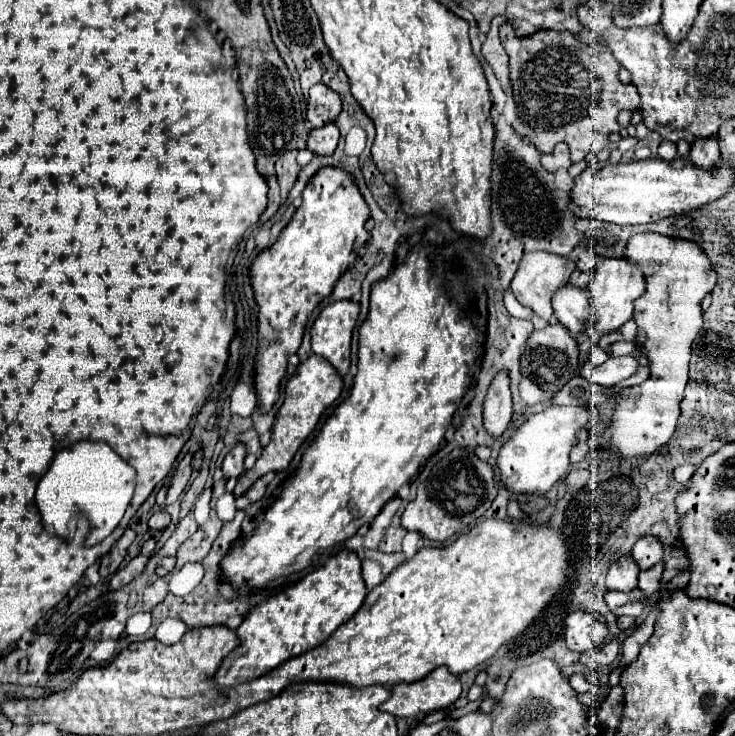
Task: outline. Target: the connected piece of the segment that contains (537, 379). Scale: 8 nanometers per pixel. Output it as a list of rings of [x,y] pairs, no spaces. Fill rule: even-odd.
[[[547,324],[541,330],[535,330],[521,354],[521,372],[533,380],[541,390],[557,394],[577,372],[579,372],[579,348],[569,330],[561,324]]]

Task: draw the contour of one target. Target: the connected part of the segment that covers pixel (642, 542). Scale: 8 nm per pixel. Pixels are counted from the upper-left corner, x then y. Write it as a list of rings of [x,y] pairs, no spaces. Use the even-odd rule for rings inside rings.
[[[639,536],[635,546],[633,546],[633,560],[639,564],[641,570],[649,570],[651,568],[651,552],[655,552],[655,536]]]

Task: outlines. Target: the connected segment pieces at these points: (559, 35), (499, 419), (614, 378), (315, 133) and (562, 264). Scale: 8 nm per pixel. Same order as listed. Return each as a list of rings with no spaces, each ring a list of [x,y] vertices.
[[[509,22],[501,24],[499,32],[509,54],[513,100],[521,118],[513,128],[525,138],[535,134],[531,142],[539,152],[551,152],[555,144],[565,142],[571,148],[571,160],[581,162],[589,152],[603,150],[607,136],[619,130],[619,110],[635,110],[639,106],[637,88],[617,78],[619,64],[607,46],[591,48],[569,30],[539,30],[519,38]]]
[[[499,370],[487,390],[487,398],[483,404],[483,422],[489,434],[499,436],[511,422],[511,388],[509,388],[509,372]]]
[[[619,356],[619,358],[609,358],[607,362],[603,362],[599,366],[585,364],[581,368],[581,372],[595,384],[615,386],[617,382],[631,378],[637,372],[637,368],[639,368],[639,362],[633,356]]]
[[[329,122],[321,128],[313,128],[307,142],[309,150],[315,154],[333,154],[339,142],[339,128],[335,126],[335,122]]]
[[[529,252],[523,256],[519,270],[511,282],[511,290],[515,294],[515,298],[523,304],[529,306],[537,316],[541,316],[543,320],[549,320],[553,316],[553,308],[551,308],[551,298],[553,294],[567,286],[571,280],[571,274],[577,270],[577,264],[571,258],[565,256],[553,256],[549,252]]]

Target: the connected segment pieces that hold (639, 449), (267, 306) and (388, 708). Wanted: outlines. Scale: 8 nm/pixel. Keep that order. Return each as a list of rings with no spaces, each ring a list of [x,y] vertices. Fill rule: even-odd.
[[[635,234],[629,238],[625,246],[625,256],[637,264],[645,272],[645,294],[635,300],[635,312],[633,320],[637,322],[637,346],[641,346],[641,352],[649,358],[651,362],[651,376],[639,384],[639,386],[629,386],[623,388],[621,402],[617,404],[617,410],[613,414],[613,422],[607,428],[607,432],[597,438],[589,440],[591,446],[597,448],[607,448],[611,452],[621,452],[621,456],[649,456],[657,452],[661,446],[669,442],[669,438],[675,432],[677,418],[679,418],[679,404],[683,400],[683,390],[689,382],[689,360],[691,360],[691,344],[703,326],[701,318],[701,300],[715,288],[717,282],[717,272],[711,268],[711,262],[707,254],[697,246],[697,242],[691,240],[681,240],[681,238],[669,238],[663,234]]]
[[[323,166],[303,190],[303,204],[295,210],[277,242],[255,258],[251,266],[251,284],[259,306],[255,390],[263,412],[269,412],[279,398],[279,384],[287,372],[287,358],[299,350],[311,312],[331,294],[341,274],[355,264],[361,246],[371,240],[365,228],[369,216],[369,206],[353,176],[337,166]]]
[[[445,666],[435,668],[423,680],[397,684],[391,688],[391,698],[381,704],[381,710],[393,716],[419,716],[435,710],[445,710],[461,696],[461,682]]]

